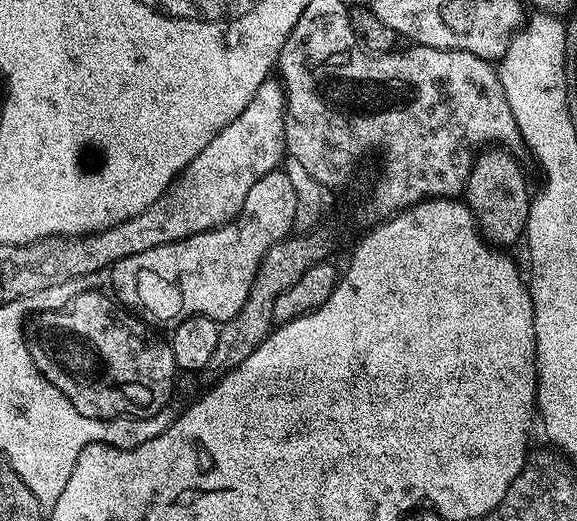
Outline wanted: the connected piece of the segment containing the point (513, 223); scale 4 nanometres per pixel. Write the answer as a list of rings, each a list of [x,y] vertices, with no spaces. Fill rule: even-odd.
[[[492,146],[477,153],[465,182],[464,200],[476,218],[477,226],[489,241],[507,246],[525,233],[529,218],[531,191],[526,178],[507,149]]]

